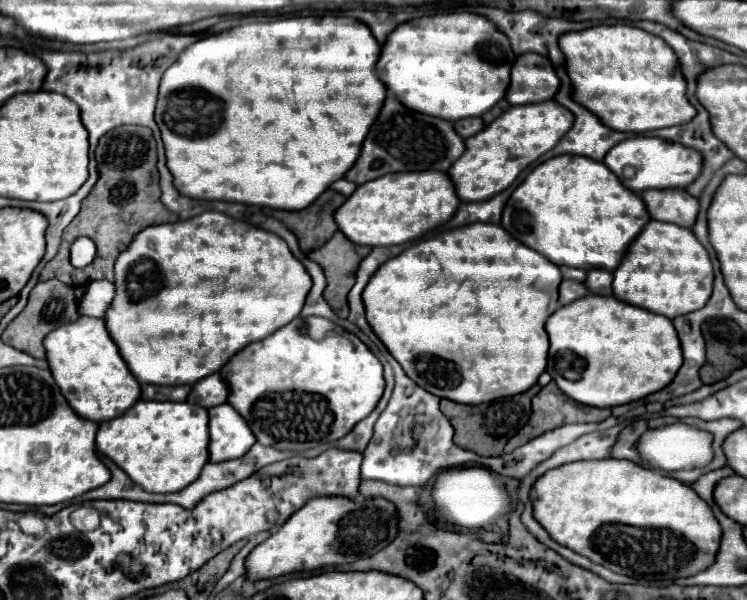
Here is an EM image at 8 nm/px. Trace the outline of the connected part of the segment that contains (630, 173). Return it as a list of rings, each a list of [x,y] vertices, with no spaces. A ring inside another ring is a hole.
[[[636,136],[616,144],[606,156],[604,164],[628,186],[632,192],[648,188],[686,188],[700,174],[702,156],[692,148],[682,148],[676,142],[666,142],[652,136]]]

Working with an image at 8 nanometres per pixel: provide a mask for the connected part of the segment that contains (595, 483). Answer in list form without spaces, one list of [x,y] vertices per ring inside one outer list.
[[[604,458],[558,466],[534,482],[530,496],[536,522],[540,522],[558,544],[564,544],[588,560],[618,574],[650,580],[694,576],[712,564],[718,550],[722,530],[712,516],[710,506],[700,500],[700,496],[688,484],[642,468],[630,460]]]

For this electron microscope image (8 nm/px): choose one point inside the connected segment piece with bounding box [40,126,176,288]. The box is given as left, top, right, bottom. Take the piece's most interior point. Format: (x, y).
(126, 198)

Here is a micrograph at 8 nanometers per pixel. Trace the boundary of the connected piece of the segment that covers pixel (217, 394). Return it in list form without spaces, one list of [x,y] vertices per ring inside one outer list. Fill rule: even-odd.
[[[212,374],[192,386],[186,402],[202,406],[202,408],[212,408],[212,406],[224,404],[226,398],[228,398],[228,388],[224,388],[220,374]]]

